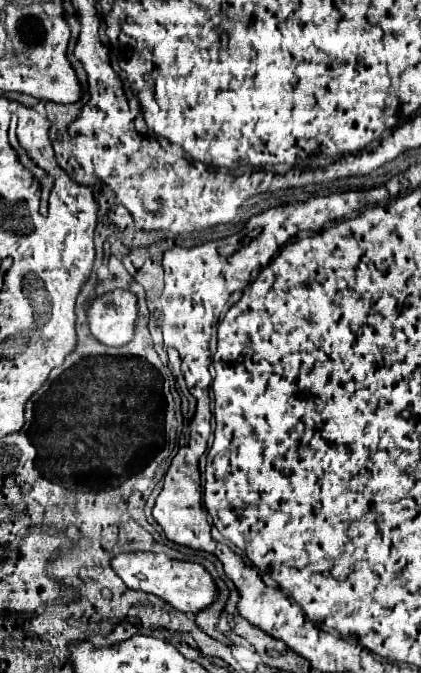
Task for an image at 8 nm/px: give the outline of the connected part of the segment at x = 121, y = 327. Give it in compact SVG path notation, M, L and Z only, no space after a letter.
M129 290L107 292L91 300L87 310L91 334L105 346L125 346L131 342L137 314L137 298Z

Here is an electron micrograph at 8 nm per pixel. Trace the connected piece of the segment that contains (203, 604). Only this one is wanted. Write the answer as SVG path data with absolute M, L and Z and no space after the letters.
M137 552L137 554L117 554L111 560L111 566L131 590L155 594L155 596L163 598L167 604L171 604L173 608L187 612L187 614L197 614L217 600L217 586L215 586L211 574L201 564L173 560L161 552L157 552L157 554Z

